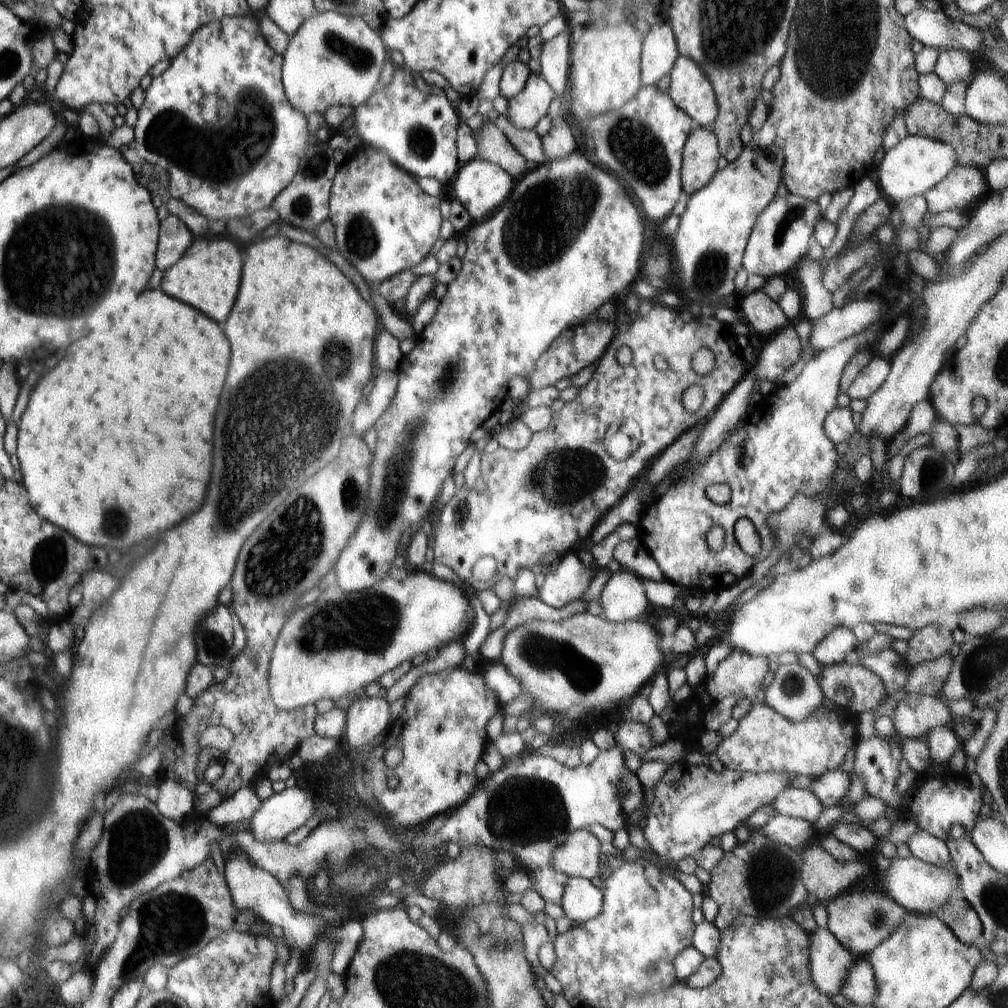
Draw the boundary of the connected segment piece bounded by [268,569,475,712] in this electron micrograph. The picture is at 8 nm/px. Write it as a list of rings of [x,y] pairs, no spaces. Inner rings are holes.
[[[410,569],[408,576],[402,581],[384,577],[378,584],[358,592],[346,592],[337,583],[328,585],[316,602],[289,616],[278,634],[268,673],[272,700],[280,710],[290,712],[314,704],[322,698],[336,701],[354,697],[364,686],[378,680],[385,672],[394,670],[403,662],[412,662],[419,654],[426,655],[431,650],[439,650],[454,638],[456,641],[460,640],[458,636],[462,636],[466,630],[472,630],[475,621],[475,618],[466,618],[468,610],[470,604],[456,586],[440,580],[432,573],[424,570],[420,572],[420,569]]]

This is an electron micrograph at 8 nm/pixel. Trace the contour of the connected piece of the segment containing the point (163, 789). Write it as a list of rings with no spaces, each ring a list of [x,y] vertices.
[[[163,780],[159,782],[158,790],[160,795],[155,803],[162,817],[180,822],[194,810],[194,792],[182,782]]]

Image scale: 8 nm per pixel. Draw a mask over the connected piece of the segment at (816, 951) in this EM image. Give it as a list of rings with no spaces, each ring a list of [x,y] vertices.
[[[816,929],[810,935],[810,974],[821,993],[840,994],[848,970],[856,964],[852,955],[828,929]]]

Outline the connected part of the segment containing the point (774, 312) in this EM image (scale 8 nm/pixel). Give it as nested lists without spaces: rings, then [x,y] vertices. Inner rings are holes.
[[[762,288],[748,293],[740,302],[741,319],[759,339],[774,334],[789,323],[777,301],[772,300]]]

